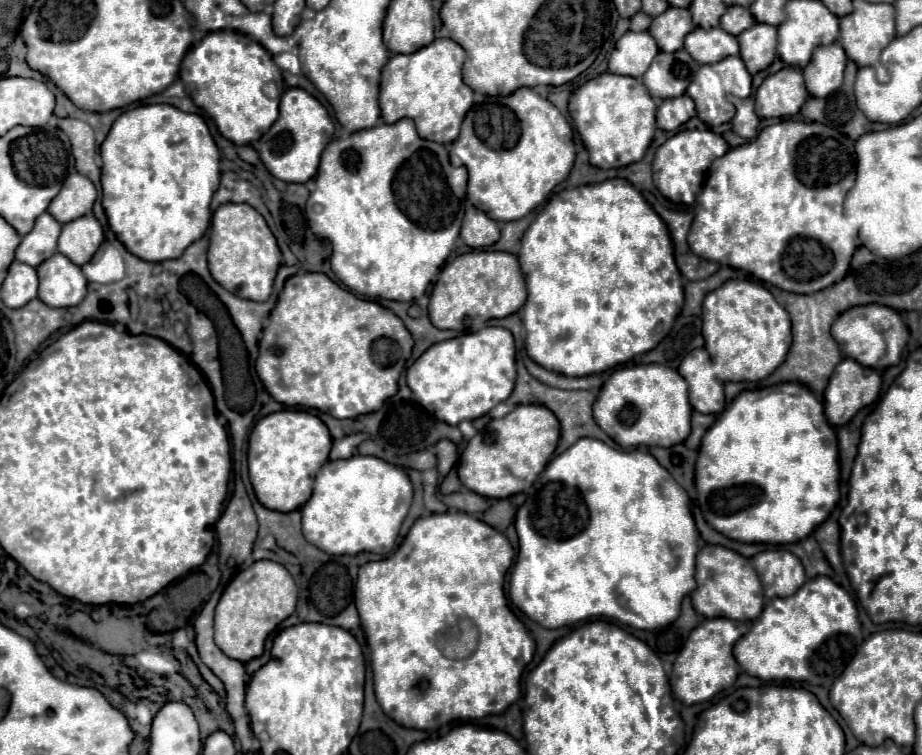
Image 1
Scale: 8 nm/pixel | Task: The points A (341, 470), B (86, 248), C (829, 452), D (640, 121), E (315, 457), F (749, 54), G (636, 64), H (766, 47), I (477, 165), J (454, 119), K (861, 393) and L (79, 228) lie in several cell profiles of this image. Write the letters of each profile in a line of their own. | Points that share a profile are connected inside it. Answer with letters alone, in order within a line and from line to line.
A
B L
C
D
E
F H
G
I
J
K

